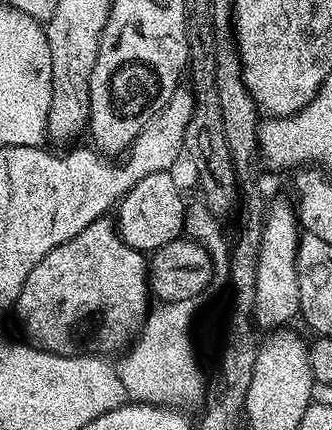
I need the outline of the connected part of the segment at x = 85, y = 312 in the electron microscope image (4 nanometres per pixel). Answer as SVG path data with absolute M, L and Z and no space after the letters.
M103 217L92 221L88 229L52 249L52 253L28 273L28 281L24 281L24 289L20 289L16 312L26 330L25 338L34 346L58 355L125 352L145 328L152 307L147 256L125 243L118 235L117 226L108 220Z

